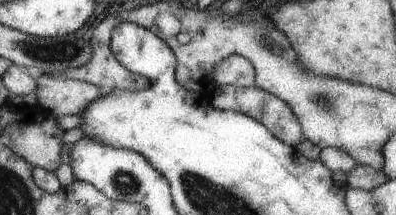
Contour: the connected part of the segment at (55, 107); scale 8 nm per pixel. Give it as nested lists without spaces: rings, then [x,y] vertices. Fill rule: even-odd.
[[[40,73],[38,83],[40,107],[59,118],[81,115],[93,101],[103,97],[99,87],[83,81],[59,79]]]

